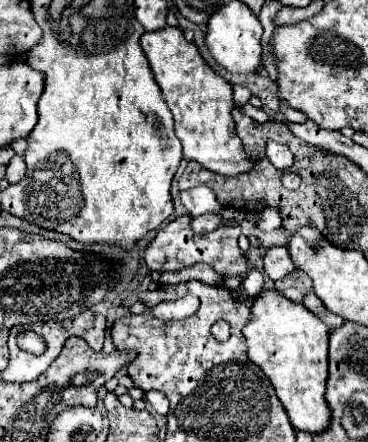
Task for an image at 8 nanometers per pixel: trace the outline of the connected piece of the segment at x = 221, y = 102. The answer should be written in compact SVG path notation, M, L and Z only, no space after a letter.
M163 27L153 33L143 33L141 47L155 73L155 81L163 91L175 119L175 135L183 145L183 157L201 163L205 169L219 175L237 175L251 169L251 161L235 133L233 121L233 91L199 55L195 43L189 43L181 29Z

